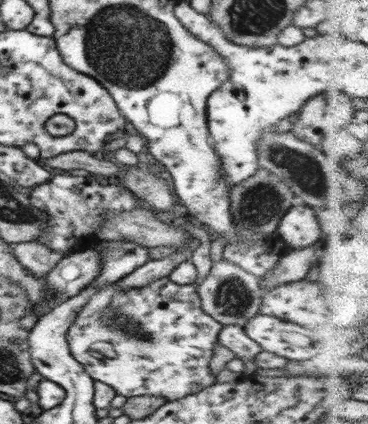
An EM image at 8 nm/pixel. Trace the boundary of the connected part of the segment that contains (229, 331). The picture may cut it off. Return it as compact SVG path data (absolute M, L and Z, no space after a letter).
M236 324L222 326L217 341L243 361L245 375L255 373L258 368L255 364L255 357L262 349L258 343L246 335L243 327Z

